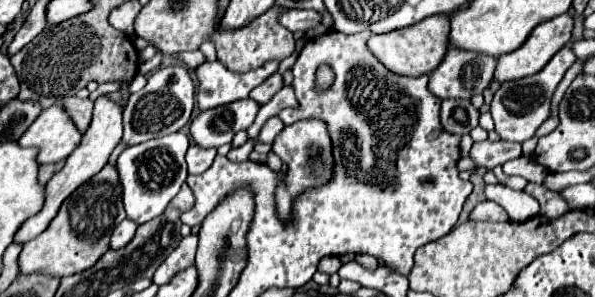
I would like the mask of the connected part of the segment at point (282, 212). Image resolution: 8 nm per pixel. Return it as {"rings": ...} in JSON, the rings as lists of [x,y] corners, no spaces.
{"rings":[[[305,119],[285,127],[273,141],[271,149],[285,165],[287,165],[287,185],[275,191],[275,205],[279,207],[279,219],[287,219],[291,213],[291,199],[301,195],[309,187],[323,187],[327,179],[331,179],[333,171],[333,151],[331,137],[327,135],[327,125],[319,119]]]}

